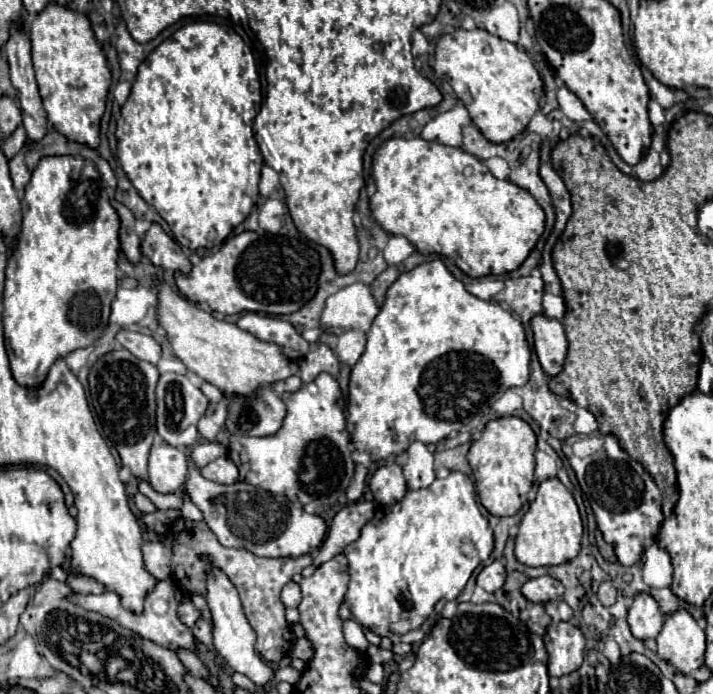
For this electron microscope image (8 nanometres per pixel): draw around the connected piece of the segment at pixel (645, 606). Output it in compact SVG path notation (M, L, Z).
M639 593L627 615L631 633L641 641L655 639L663 627L663 619L665 615L659 611L657 601L649 593Z

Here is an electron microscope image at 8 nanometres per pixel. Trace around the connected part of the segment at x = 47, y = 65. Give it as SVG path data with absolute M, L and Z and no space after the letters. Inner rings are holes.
M49 3L29 23L29 33L31 33L31 55L33 55L35 77L37 77L37 85L41 91L43 107L49 115L49 125L53 125L53 129L57 129L59 133L67 135L67 139L71 139L71 141L87 143L89 147L97 147L99 145L99 121L105 113L107 93L111 87L111 69L109 69L103 49L99 47L99 43L93 35L89 17L79 11L71 11L69 7L63 7L59 3Z

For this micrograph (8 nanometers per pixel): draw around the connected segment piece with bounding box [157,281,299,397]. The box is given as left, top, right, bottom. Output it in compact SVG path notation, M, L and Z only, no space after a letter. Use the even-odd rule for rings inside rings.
M159 281L157 311L159 325L167 331L167 339L173 347L173 353L185 363L189 371L193 371L207 383L219 387L225 395L251 397L255 389L263 383L285 381L287 377L297 373L297 361L287 359L281 353L279 345L261 341L249 331L239 329L235 323L215 319L211 313L199 309L195 303L175 293L165 281Z

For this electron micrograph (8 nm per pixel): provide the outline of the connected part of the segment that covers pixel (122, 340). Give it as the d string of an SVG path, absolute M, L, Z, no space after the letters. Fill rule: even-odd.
M121 329L115 337L115 341L125 347L127 351L131 351L135 357L143 359L143 361L149 361L153 365L157 365L157 361L161 359L161 347L157 345L157 341L149 335L143 335L143 333L135 333L135 331L127 331L127 329Z

